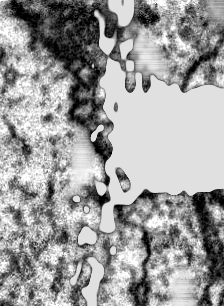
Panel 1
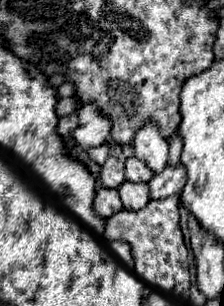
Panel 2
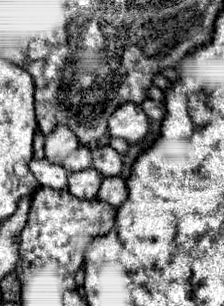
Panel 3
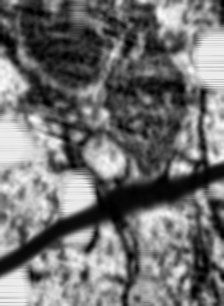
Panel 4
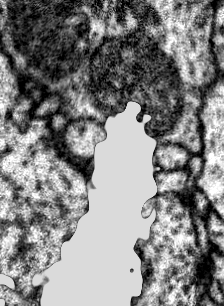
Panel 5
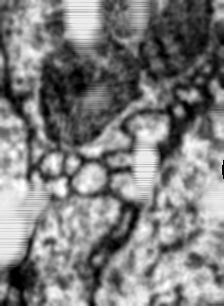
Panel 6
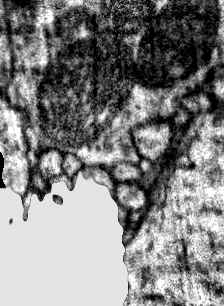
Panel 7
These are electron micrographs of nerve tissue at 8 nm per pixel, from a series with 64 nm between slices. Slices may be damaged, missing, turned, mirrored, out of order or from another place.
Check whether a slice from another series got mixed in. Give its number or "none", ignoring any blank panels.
none

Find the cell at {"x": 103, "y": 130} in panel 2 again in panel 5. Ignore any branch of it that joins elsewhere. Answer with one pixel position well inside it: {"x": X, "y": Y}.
{"x": 83, "y": 140}

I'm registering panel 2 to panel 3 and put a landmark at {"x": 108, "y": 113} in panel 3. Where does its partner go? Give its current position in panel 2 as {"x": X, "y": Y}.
{"x": 105, "y": 126}

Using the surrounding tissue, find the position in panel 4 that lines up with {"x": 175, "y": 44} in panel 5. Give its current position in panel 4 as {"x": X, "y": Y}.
{"x": 183, "y": 52}

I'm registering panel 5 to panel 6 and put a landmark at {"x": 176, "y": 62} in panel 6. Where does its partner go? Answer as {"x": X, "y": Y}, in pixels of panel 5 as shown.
{"x": 47, "y": 67}

